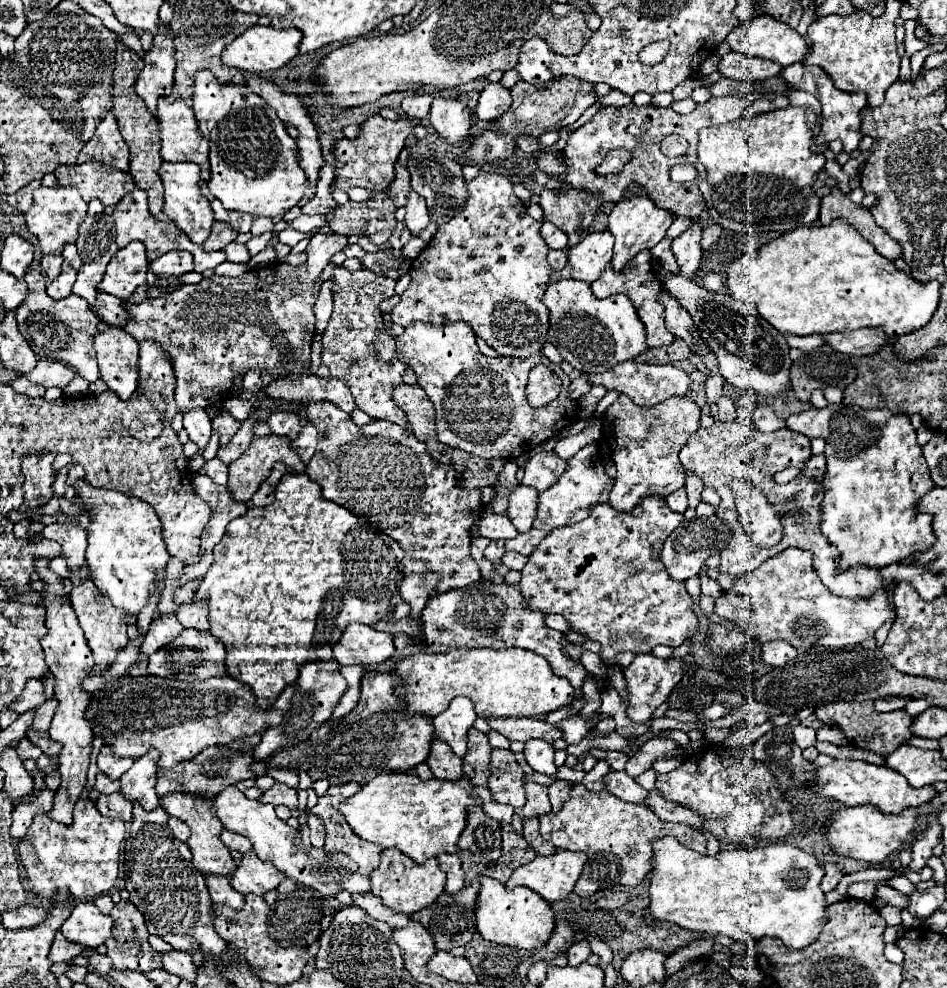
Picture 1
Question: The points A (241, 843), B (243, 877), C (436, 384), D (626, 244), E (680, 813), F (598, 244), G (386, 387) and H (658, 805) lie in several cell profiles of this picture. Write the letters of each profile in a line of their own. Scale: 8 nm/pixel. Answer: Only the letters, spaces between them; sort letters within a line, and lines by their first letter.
A
B
C
D
E H
F
G

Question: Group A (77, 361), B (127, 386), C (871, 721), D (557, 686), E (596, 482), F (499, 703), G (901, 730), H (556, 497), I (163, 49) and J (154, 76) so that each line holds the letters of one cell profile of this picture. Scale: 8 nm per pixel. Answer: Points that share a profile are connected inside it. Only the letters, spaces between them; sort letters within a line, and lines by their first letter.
A
B
C G
D F
E H
I J

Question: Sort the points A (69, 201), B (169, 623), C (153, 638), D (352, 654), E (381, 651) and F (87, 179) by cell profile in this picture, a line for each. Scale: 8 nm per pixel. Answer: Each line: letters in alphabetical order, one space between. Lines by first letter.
A
B C
D E
F

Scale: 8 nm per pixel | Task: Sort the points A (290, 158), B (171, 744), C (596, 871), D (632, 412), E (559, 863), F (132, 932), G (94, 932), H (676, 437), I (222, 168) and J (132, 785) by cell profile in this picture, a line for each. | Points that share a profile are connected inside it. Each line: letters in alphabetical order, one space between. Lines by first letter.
A I
B
C
D H
E
F
G
J

